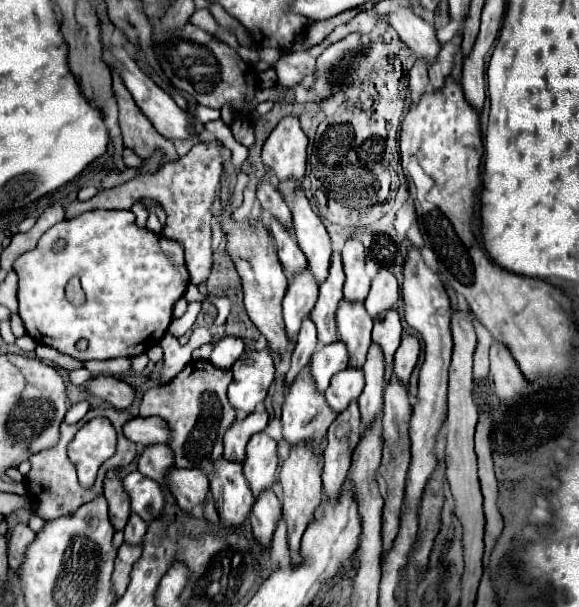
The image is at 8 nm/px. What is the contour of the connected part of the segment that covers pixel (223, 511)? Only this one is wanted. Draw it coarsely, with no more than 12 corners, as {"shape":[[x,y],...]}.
{"shape":[[219,458],[209,482],[221,524],[241,526],[255,500],[243,466]]}

